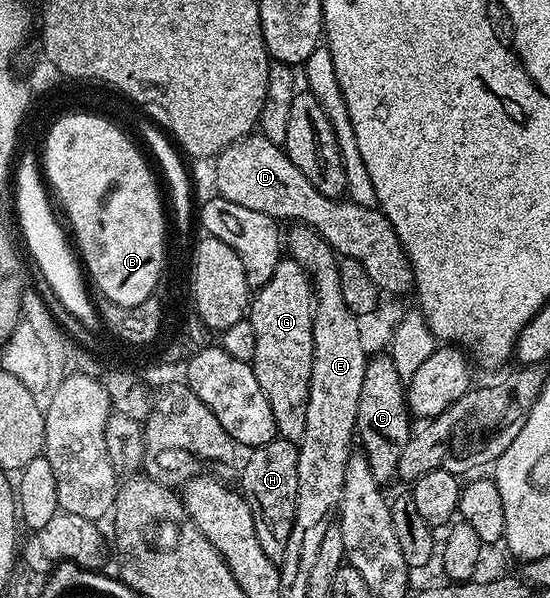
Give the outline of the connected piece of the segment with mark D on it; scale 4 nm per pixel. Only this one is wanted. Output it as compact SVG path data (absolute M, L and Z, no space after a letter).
M250 133L227 145L215 157L217 163L213 167L213 179L217 182L216 194L227 201L235 201L235 205L244 205L247 209L255 209L255 213L267 213L267 217L284 221L293 219L298 224L311 227L317 231L338 256L354 259L367 269L371 281L375 281L378 292L389 297L401 297L404 291L413 291L413 270L405 250L401 248L395 229L387 221L387 217L377 207L364 207L358 203L350 203L348 198L328 199L299 173L299 169L285 153L284 146L273 143L266 135Z

